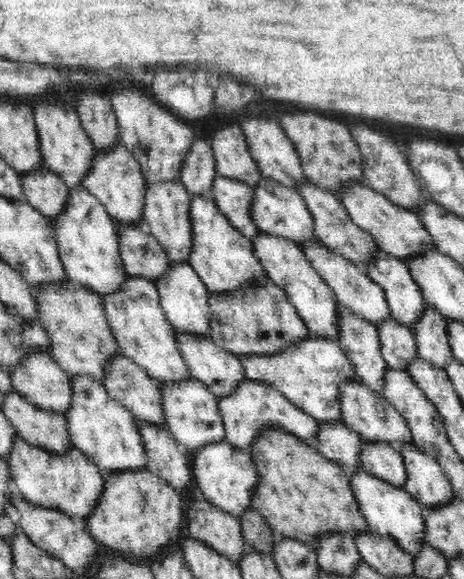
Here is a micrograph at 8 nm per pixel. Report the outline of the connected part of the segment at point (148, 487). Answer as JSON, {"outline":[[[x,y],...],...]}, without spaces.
{"outline":[[[147,468],[118,470],[104,478],[104,492],[99,504],[81,524],[88,527],[94,540],[110,550],[130,558],[152,559],[186,535],[185,500],[182,496]]]}

